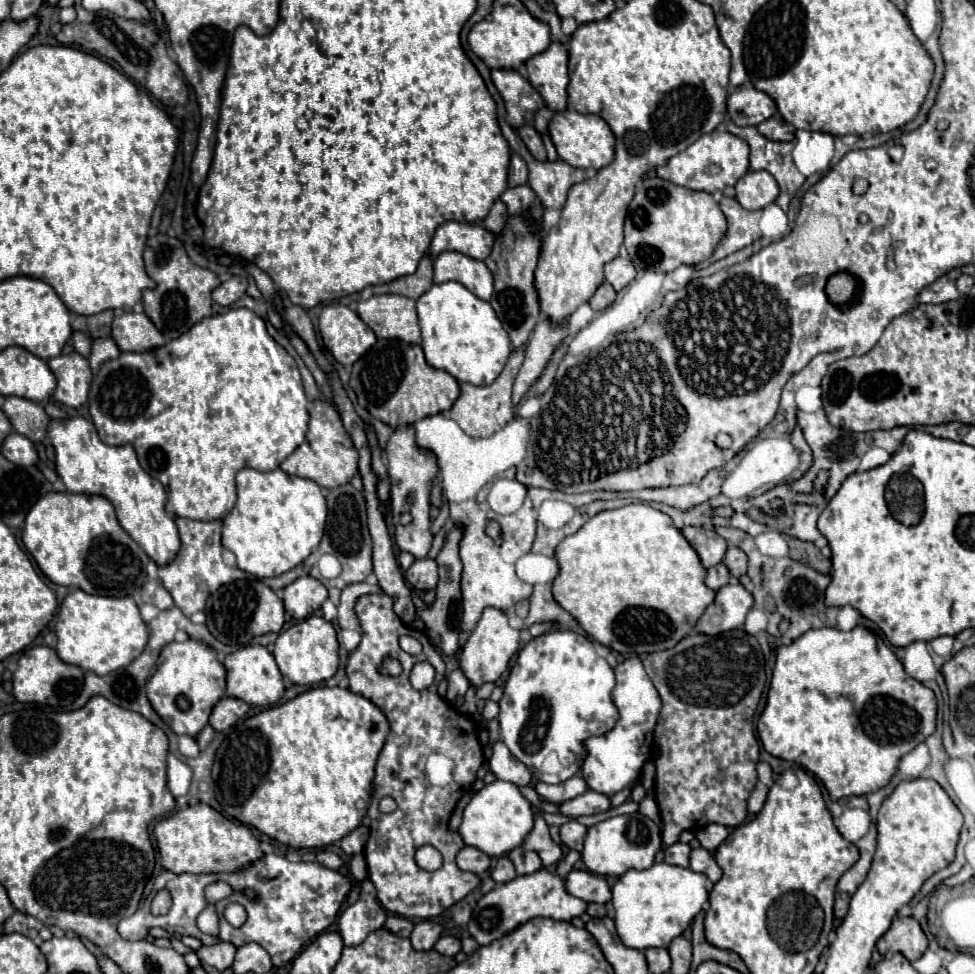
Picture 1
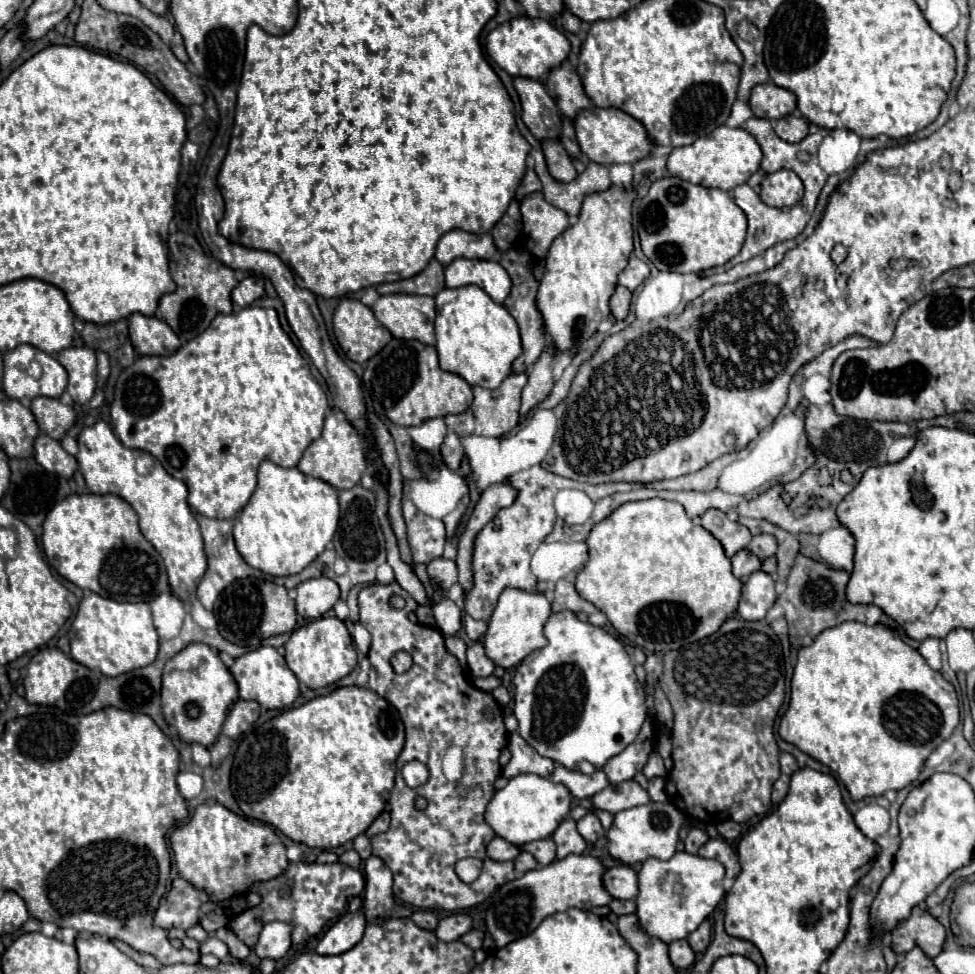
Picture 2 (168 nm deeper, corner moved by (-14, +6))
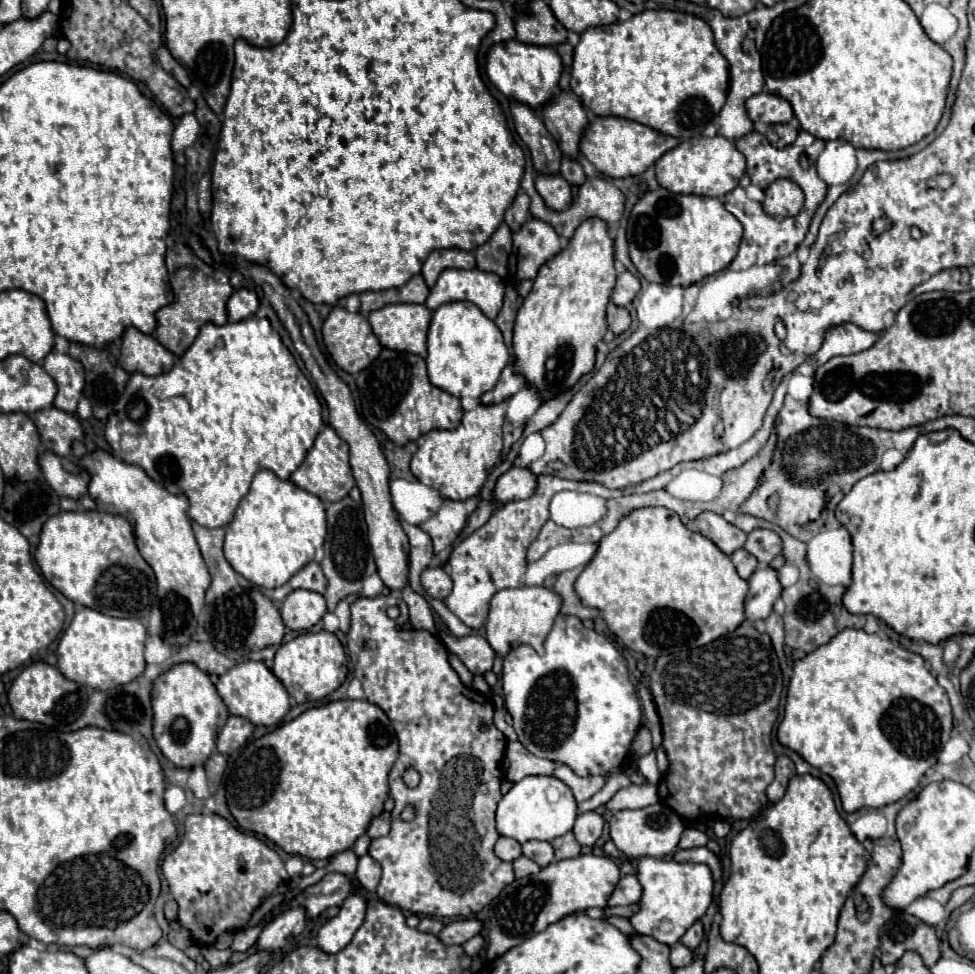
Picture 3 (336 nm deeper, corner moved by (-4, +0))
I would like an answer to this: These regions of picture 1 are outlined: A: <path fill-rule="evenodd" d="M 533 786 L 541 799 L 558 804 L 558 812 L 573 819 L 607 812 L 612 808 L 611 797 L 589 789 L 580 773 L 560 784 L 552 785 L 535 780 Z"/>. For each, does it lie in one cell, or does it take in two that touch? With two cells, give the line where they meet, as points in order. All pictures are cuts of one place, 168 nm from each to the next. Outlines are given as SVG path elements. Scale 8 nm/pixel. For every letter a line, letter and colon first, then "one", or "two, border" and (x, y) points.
A: two, border (590, 789), (563, 801), (559, 805)

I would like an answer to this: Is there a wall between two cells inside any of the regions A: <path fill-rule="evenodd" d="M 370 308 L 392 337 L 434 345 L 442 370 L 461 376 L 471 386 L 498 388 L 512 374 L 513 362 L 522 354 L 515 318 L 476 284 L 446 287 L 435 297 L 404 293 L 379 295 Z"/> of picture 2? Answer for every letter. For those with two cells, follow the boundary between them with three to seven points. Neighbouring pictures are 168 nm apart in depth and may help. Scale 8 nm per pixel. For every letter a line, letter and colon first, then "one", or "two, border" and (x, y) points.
A: two, border (434, 297), (433, 321), (434, 345)

